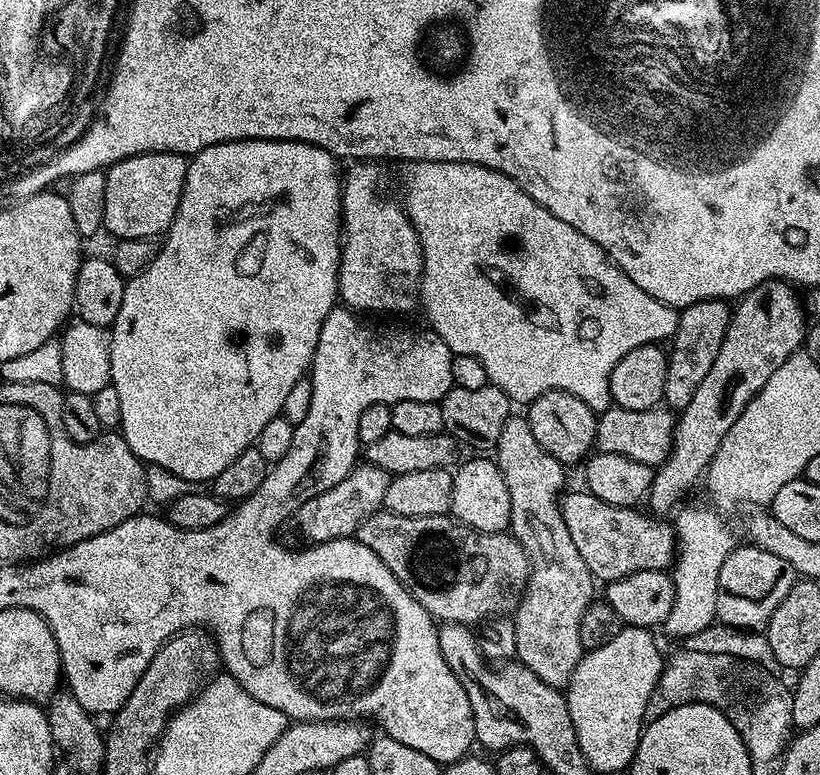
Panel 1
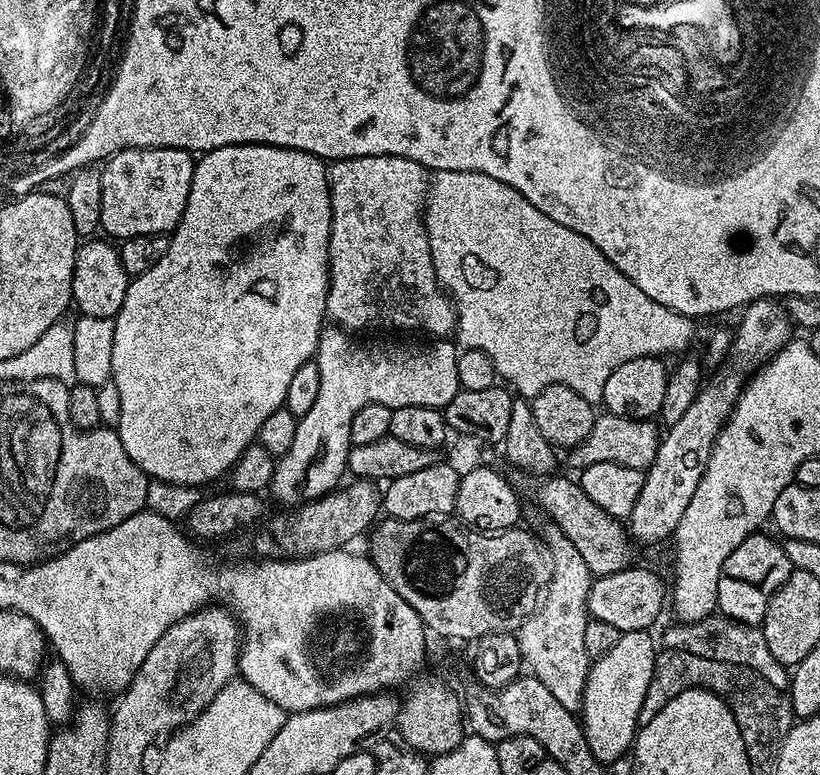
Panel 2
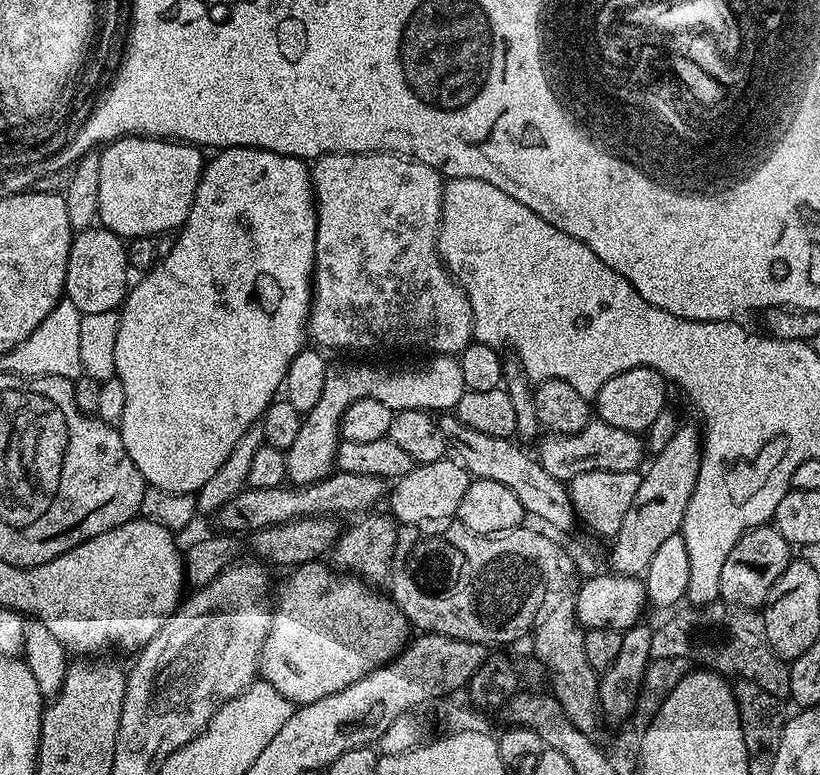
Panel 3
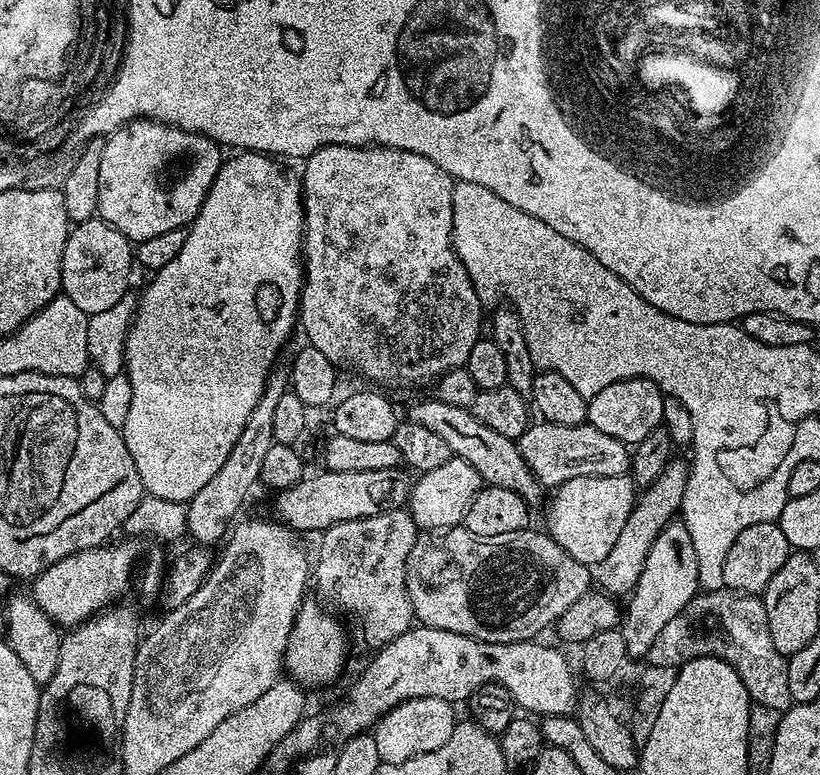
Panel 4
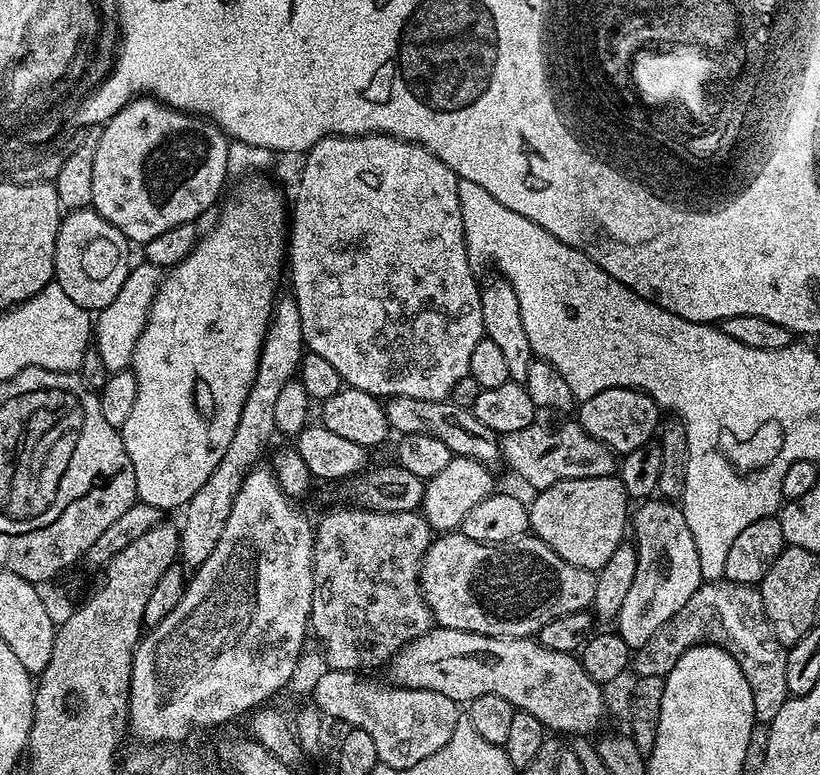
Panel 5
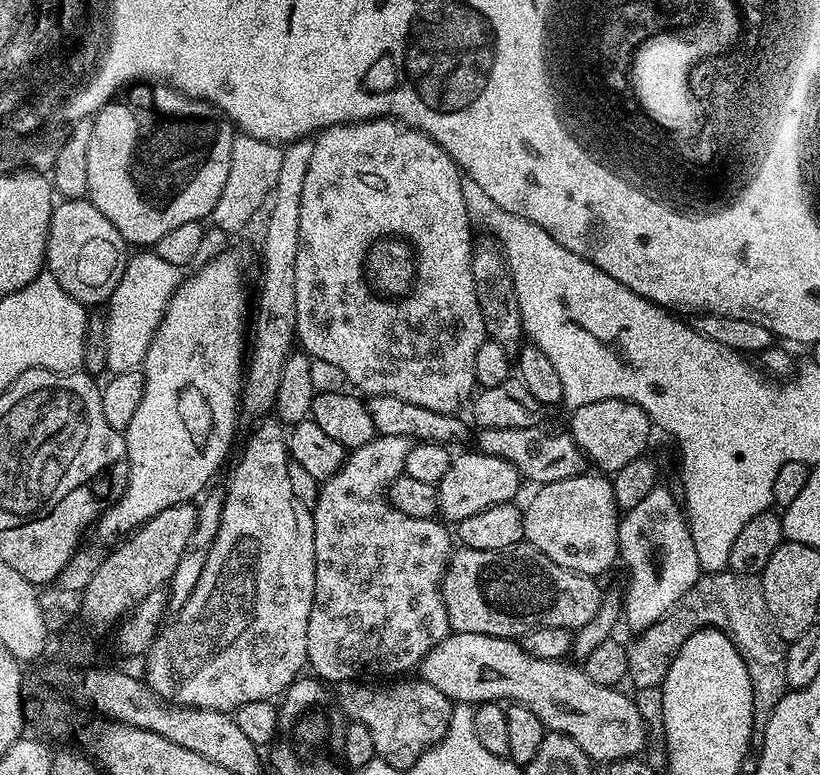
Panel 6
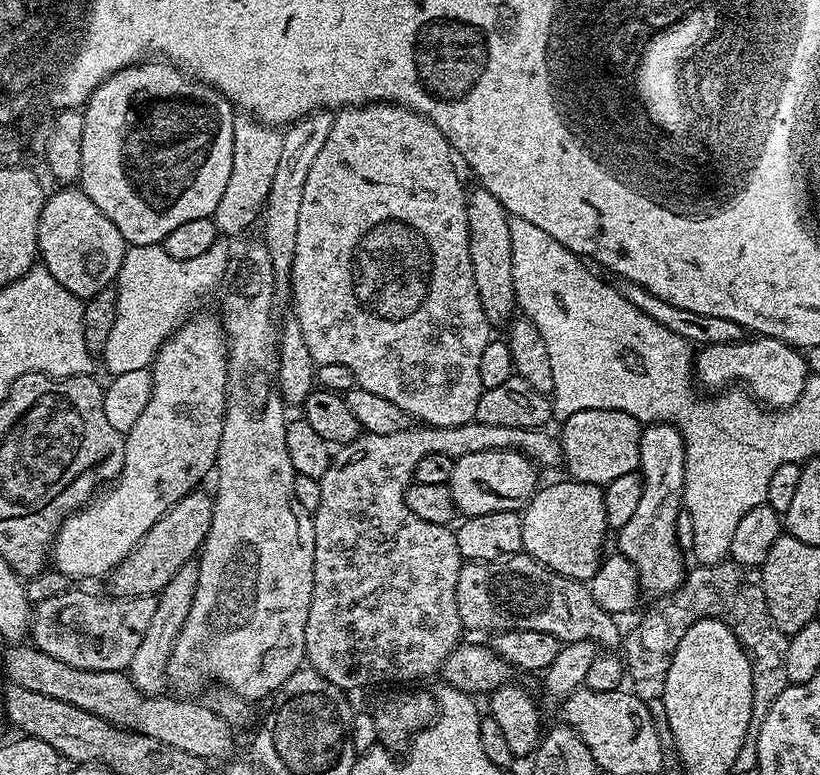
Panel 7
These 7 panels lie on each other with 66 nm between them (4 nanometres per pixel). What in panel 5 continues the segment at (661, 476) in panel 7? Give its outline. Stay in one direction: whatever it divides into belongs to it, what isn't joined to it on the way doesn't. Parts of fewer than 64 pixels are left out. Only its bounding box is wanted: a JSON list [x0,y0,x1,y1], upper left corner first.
[614,499,702,650]

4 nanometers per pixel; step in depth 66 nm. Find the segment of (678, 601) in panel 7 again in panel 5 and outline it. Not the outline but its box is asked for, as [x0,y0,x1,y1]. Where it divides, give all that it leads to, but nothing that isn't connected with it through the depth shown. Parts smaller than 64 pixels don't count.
[630,579,790,722]

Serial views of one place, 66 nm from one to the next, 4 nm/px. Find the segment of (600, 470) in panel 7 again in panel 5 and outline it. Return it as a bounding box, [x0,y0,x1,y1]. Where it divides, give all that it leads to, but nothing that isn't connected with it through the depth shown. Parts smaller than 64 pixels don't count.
[578,388,662,454]

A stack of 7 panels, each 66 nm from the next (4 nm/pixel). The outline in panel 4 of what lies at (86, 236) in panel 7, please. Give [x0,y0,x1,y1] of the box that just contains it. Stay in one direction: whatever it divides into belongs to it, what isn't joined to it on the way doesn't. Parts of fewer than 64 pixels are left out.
[60,218,134,316]

